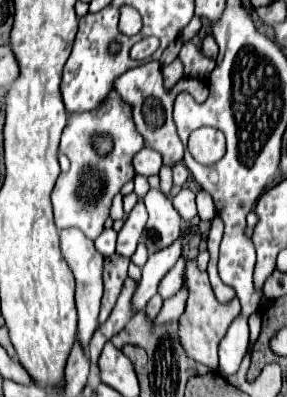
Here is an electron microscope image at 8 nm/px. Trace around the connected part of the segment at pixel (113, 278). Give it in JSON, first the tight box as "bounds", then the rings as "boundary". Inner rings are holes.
{"bounds":[99,253,129,323],"boundary":[[[117,253],[105,257],[105,267],[103,267],[103,287],[105,289],[103,289],[103,297],[101,297],[99,323],[105,323],[115,307],[123,281],[127,279],[127,265],[129,265],[129,259],[125,259]]]}

